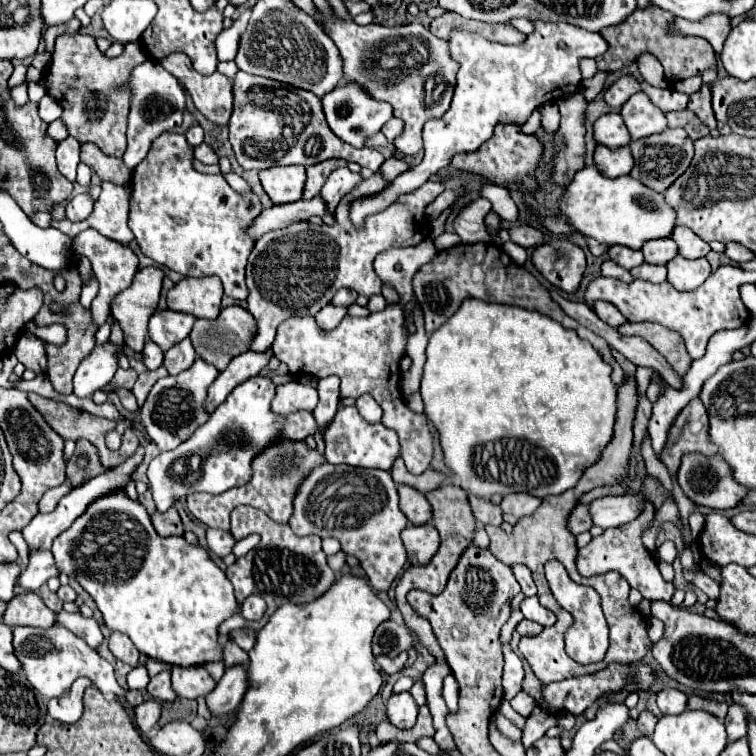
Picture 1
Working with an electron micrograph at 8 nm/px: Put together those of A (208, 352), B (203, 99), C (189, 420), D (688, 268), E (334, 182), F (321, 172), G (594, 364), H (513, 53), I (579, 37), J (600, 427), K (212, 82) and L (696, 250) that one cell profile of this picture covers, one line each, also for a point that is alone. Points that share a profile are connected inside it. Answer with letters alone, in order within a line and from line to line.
A
B K
C
D
E
F
G J
H I
L

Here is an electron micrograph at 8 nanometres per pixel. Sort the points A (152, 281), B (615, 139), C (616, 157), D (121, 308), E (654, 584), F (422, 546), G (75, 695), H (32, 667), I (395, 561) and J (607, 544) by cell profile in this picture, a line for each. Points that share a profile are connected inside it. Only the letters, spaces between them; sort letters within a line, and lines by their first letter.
A D
B
C
E J
F
G
H
I

